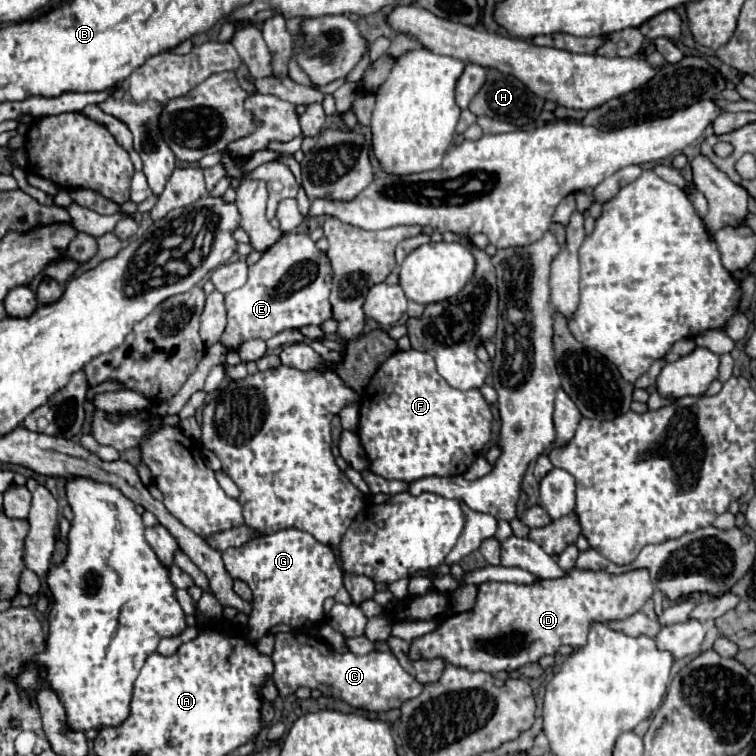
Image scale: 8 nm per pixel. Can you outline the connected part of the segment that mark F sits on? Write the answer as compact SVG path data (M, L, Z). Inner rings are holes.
M394 351L374 373L360 397L360 425L358 437L370 459L370 471L384 479L416 481L420 477L462 475L478 457L482 447L490 441L492 411L478 389L460 391L450 387L436 371L432 355L426 351Z

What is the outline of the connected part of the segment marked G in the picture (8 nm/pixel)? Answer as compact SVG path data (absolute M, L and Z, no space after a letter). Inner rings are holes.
M282 529L254 539L242 549L228 549L222 553L222 561L226 571L234 579L246 581L254 593L254 609L246 627L246 637L254 641L278 623L302 627L324 621L324 599L334 597L342 587L342 571L336 565L332 549L300 529Z

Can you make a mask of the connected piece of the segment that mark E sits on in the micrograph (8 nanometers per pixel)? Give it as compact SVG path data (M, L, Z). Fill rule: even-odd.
M284 233L264 251L262 259L250 267L246 285L226 293L228 325L220 341L228 349L236 349L254 337L270 339L284 329L322 325L332 315L330 289L332 267L326 253L322 253L306 233Z

